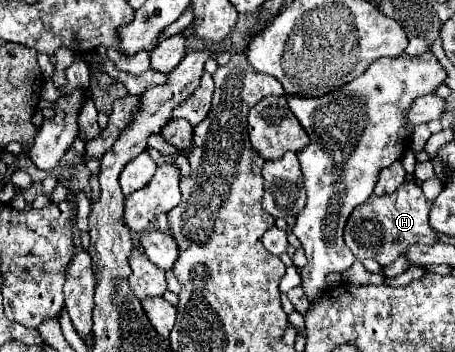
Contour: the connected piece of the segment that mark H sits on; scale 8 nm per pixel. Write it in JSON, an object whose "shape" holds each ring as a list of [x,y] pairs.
{"shape":[[[405,181],[395,193],[383,197],[371,195],[367,203],[361,203],[351,213],[345,227],[345,245],[353,251],[357,261],[375,259],[381,265],[389,265],[399,255],[403,255],[407,247],[411,247],[413,243],[421,243],[421,245],[437,243],[435,233],[429,225],[431,207],[433,207],[431,201],[423,195],[421,187],[413,181]]]}

